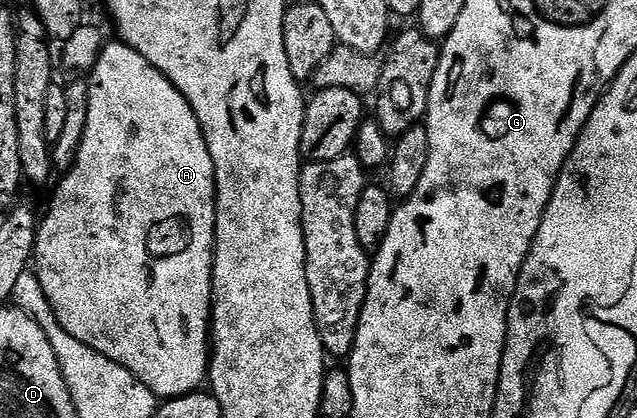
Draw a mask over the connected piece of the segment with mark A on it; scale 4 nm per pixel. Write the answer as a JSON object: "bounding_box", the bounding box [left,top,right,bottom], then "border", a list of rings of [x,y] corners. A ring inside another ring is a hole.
{"bounding_box":[35,39,217,399],"border":[[[113,39],[101,50],[101,55],[88,78],[89,110],[87,111],[87,131],[83,135],[83,143],[73,166],[64,174],[61,186],[49,205],[49,214],[42,216],[37,231],[37,247],[35,250],[35,271],[39,275],[39,283],[43,283],[43,291],[47,291],[47,299],[51,299],[51,307],[79,339],[79,343],[87,343],[99,355],[107,355],[115,363],[127,367],[131,375],[139,378],[158,399],[186,397],[189,393],[198,392],[206,384],[211,360],[211,314],[213,311],[213,250],[217,243],[217,180],[215,179],[215,163],[211,163],[211,151],[207,147],[207,139],[201,130],[195,111],[183,99],[183,95],[165,78],[154,65],[147,63],[139,51],[126,45],[120,39]]]}

